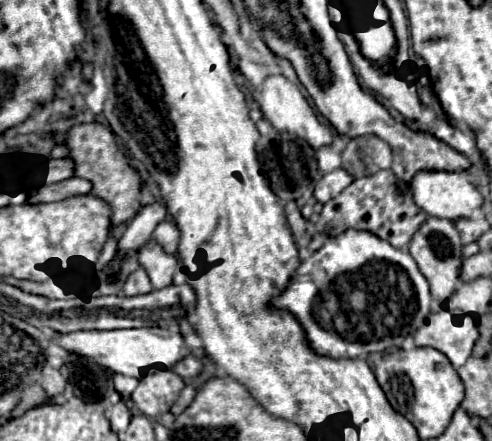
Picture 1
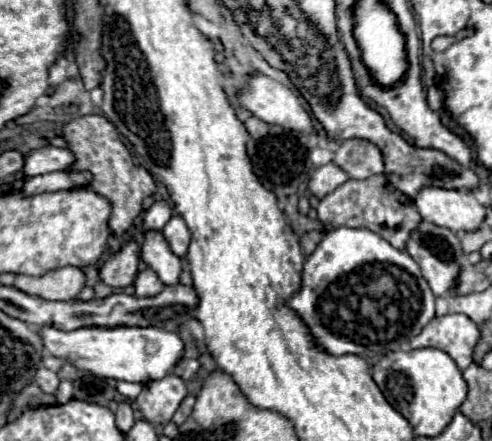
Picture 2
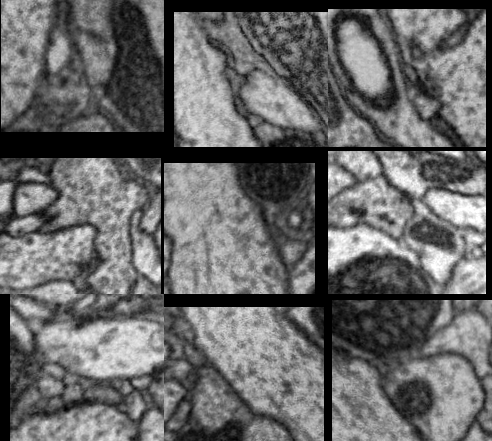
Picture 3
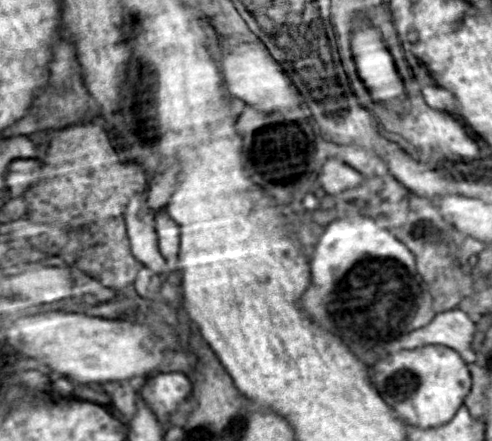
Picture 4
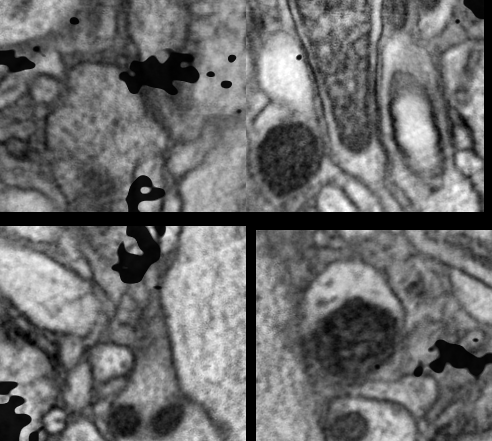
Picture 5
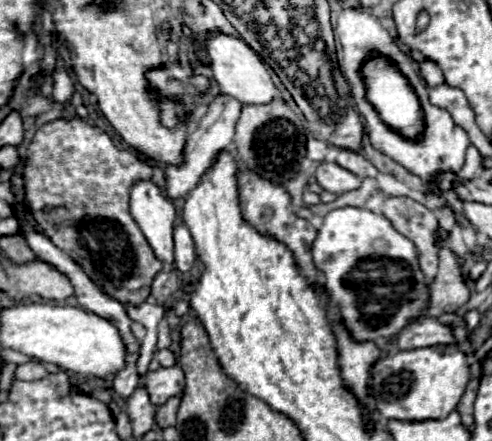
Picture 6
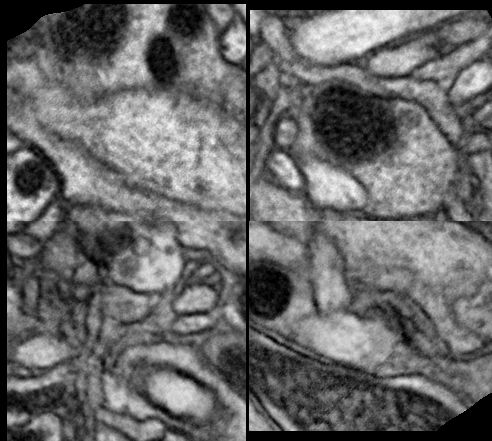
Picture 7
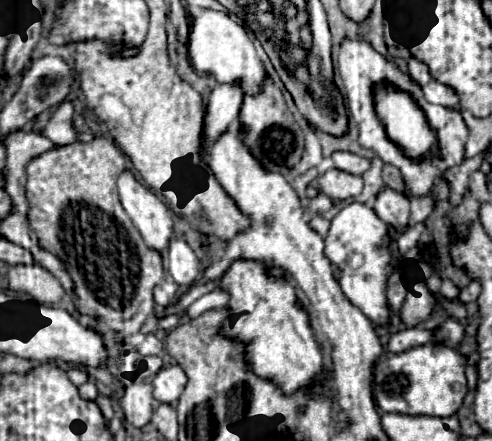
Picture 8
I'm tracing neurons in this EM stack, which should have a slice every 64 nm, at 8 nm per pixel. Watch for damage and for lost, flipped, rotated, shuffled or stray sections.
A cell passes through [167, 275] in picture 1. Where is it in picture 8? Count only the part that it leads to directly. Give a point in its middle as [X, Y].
[153, 219]

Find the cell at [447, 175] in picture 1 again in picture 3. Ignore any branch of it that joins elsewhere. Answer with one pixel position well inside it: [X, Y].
[462, 211]

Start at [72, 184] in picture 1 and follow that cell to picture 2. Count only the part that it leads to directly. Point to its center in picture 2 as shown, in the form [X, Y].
[58, 181]

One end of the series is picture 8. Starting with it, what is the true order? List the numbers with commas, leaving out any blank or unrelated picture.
8, 7, 6, 5, 4, 3, 2, 1

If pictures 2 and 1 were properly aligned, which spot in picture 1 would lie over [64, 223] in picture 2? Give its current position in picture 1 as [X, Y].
[56, 235]

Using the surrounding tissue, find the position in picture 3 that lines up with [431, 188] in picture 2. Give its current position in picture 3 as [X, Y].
[431, 184]

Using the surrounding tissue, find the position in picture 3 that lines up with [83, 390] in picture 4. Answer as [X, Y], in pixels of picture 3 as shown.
[95, 391]

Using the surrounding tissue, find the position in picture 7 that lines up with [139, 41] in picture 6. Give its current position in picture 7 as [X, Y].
[438, 297]

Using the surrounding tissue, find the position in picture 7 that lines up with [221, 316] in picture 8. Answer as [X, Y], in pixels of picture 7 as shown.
[226, 134]

